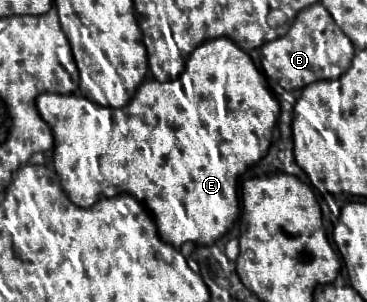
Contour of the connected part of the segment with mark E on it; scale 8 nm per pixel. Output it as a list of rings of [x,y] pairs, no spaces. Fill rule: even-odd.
[[[226,37],[208,39],[194,49],[179,79],[164,83],[143,82],[122,109],[102,107],[86,97],[56,93],[42,93],[36,105],[42,119],[52,127],[56,141],[54,167],[70,201],[78,207],[92,207],[94,201],[102,197],[130,193],[150,211],[160,239],[176,249],[186,241],[212,245],[230,231],[240,213],[236,185],[248,167],[266,157],[272,143],[272,129],[280,117],[280,103],[268,89],[266,77],[256,69],[252,59]]]

